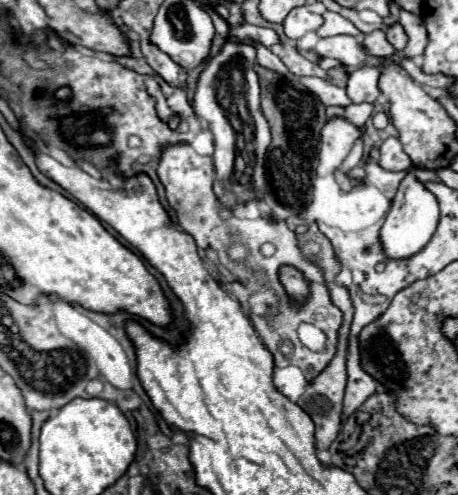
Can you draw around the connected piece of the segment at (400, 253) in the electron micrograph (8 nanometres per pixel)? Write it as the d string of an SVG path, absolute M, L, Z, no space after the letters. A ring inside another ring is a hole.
M408 170L408 176L402 180L402 184L392 200L390 212L384 220L384 226L380 230L380 244L382 244L384 254L388 256L388 260L412 258L428 244L428 240L436 232L436 224L438 224L438 200L436 200L436 196L432 196L432 192L428 192L416 180L414 172Z

